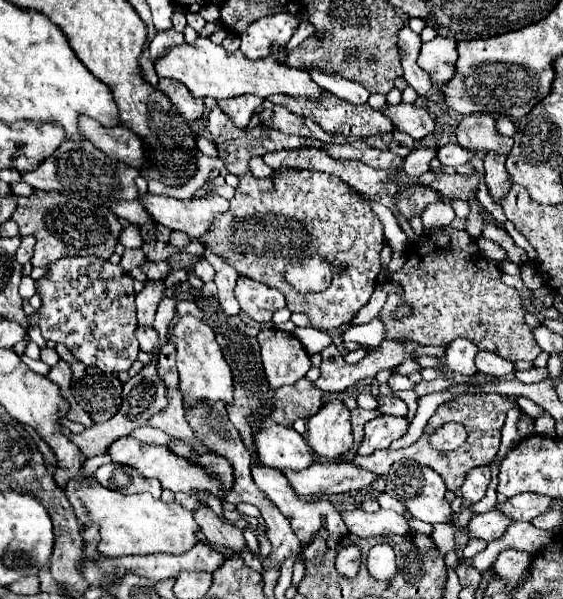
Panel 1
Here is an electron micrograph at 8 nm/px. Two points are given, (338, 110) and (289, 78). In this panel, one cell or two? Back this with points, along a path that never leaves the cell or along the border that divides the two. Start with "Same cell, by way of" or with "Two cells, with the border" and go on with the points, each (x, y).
Two cells, with the border (270, 99), (273, 95), (283, 94), (290, 95), (294, 98), (305, 98), (308, 99), (310, 102), (320, 102), (323, 101), (327, 93)

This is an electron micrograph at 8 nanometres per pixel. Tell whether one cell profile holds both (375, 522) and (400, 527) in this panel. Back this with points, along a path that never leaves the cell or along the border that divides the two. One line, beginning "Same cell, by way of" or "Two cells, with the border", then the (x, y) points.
Same cell, by way of (388, 522)

